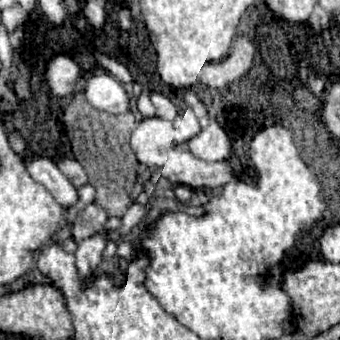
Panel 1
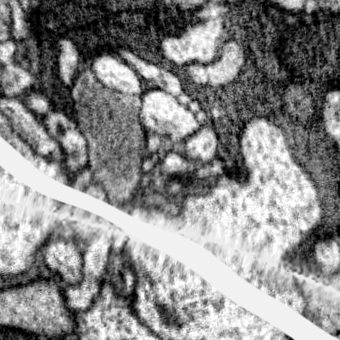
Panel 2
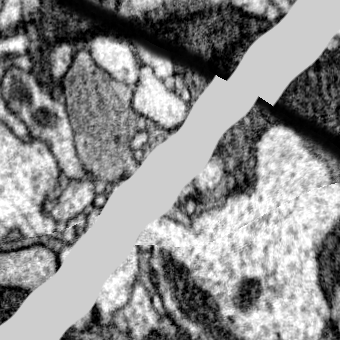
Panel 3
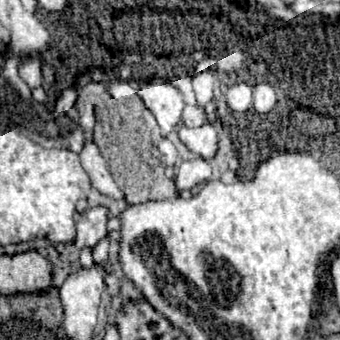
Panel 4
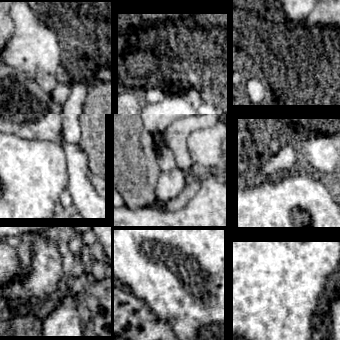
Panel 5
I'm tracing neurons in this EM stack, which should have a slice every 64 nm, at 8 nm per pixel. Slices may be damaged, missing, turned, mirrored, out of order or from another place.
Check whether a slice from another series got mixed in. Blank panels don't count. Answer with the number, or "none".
none

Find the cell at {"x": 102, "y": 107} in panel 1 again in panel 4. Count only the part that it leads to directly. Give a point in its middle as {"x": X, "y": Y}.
{"x": 167, "y": 105}

